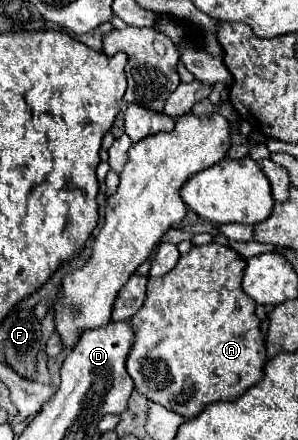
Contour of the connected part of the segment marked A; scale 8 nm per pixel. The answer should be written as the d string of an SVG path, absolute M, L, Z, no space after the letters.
M208 243L208 245L200 245L200 247L192 247L192 251L188 255L182 255L178 265L166 273L164 277L160 279L148 279L148 297L142 305L142 309L130 319L132 327L134 327L134 333L136 333L136 341L134 341L134 347L130 351L130 357L126 361L126 369L130 373L130 377L134 379L134 385L136 385L136 391L140 391L146 399L174 411L174 413L180 413L182 417L186 419L192 419L196 417L206 405L210 403L216 403L216 401L230 401L230 399L236 399L238 395L242 395L246 389L250 389L252 385L256 385L262 377L264 377L264 365L268 361L266 357L266 343L264 343L264 335L260 331L260 319L256 317L254 313L254 299L248 297L242 289L242 277L244 277L244 267L246 267L246 261L230 247L224 247L224 245L218 245L218 243Z

